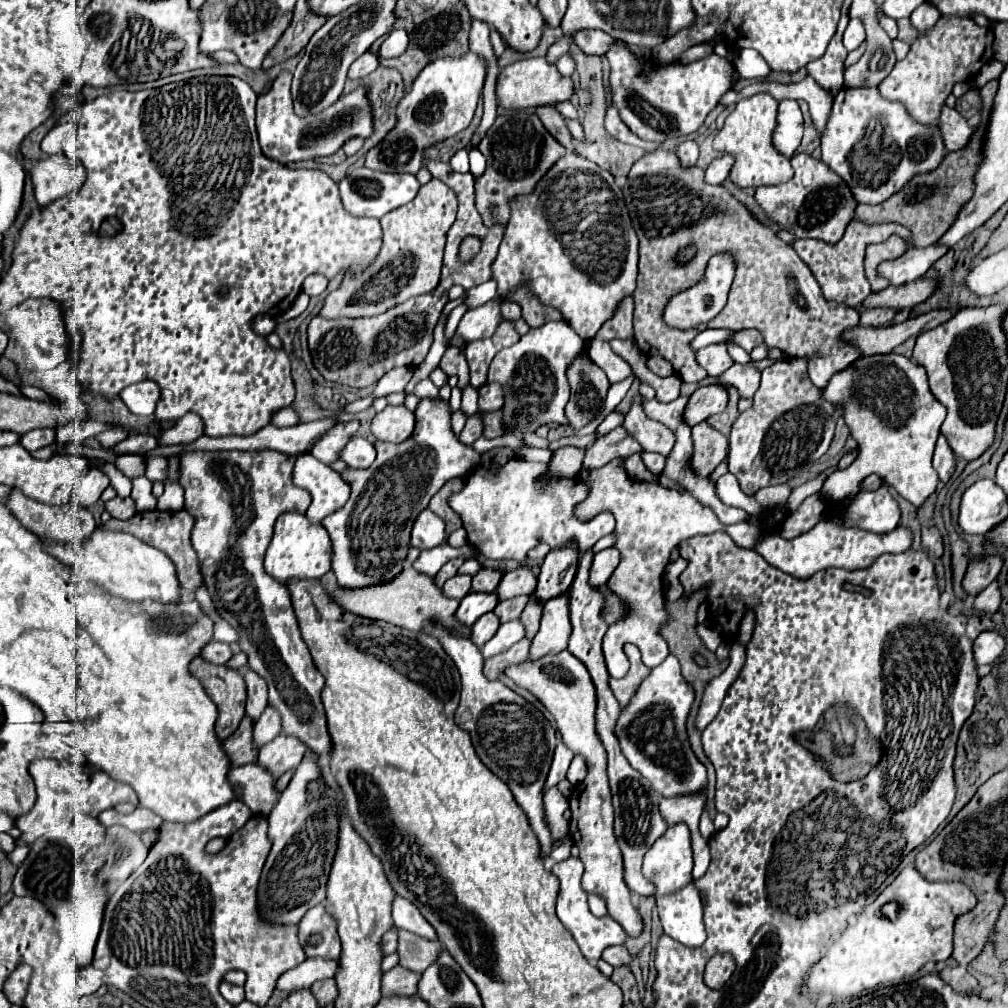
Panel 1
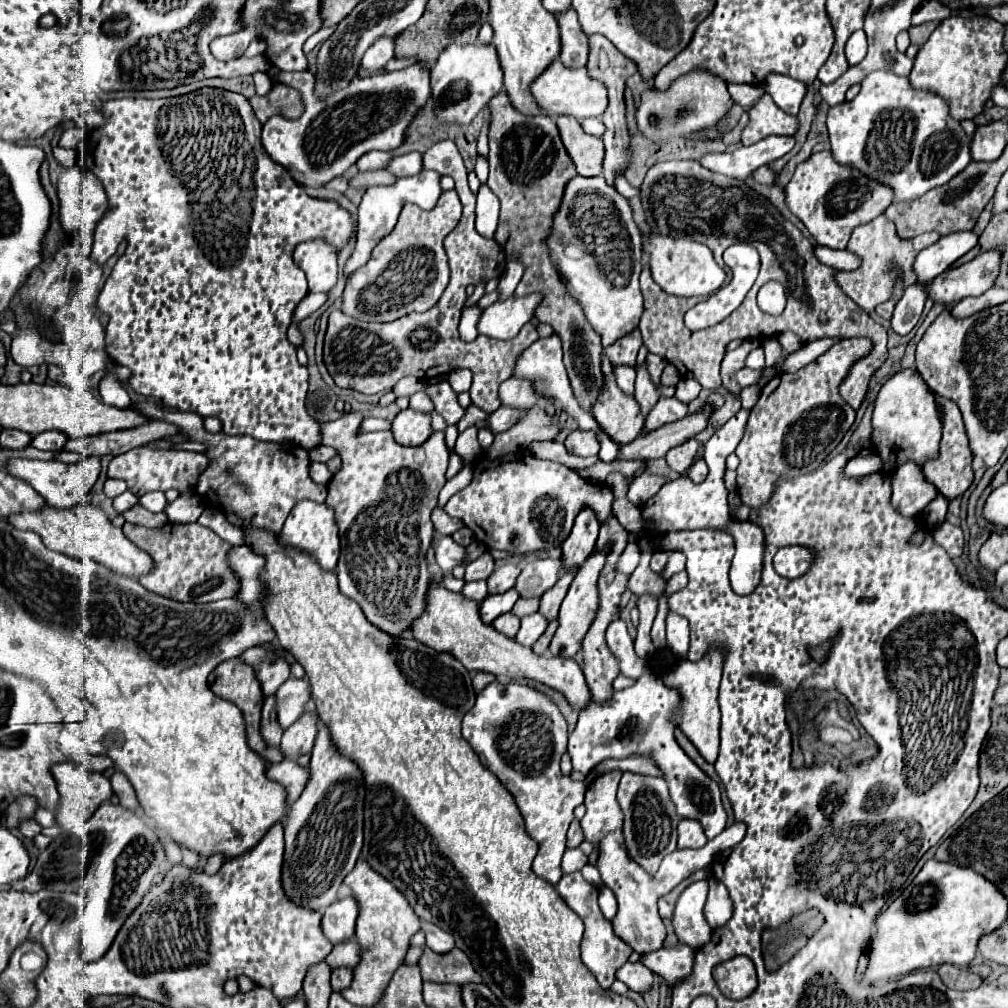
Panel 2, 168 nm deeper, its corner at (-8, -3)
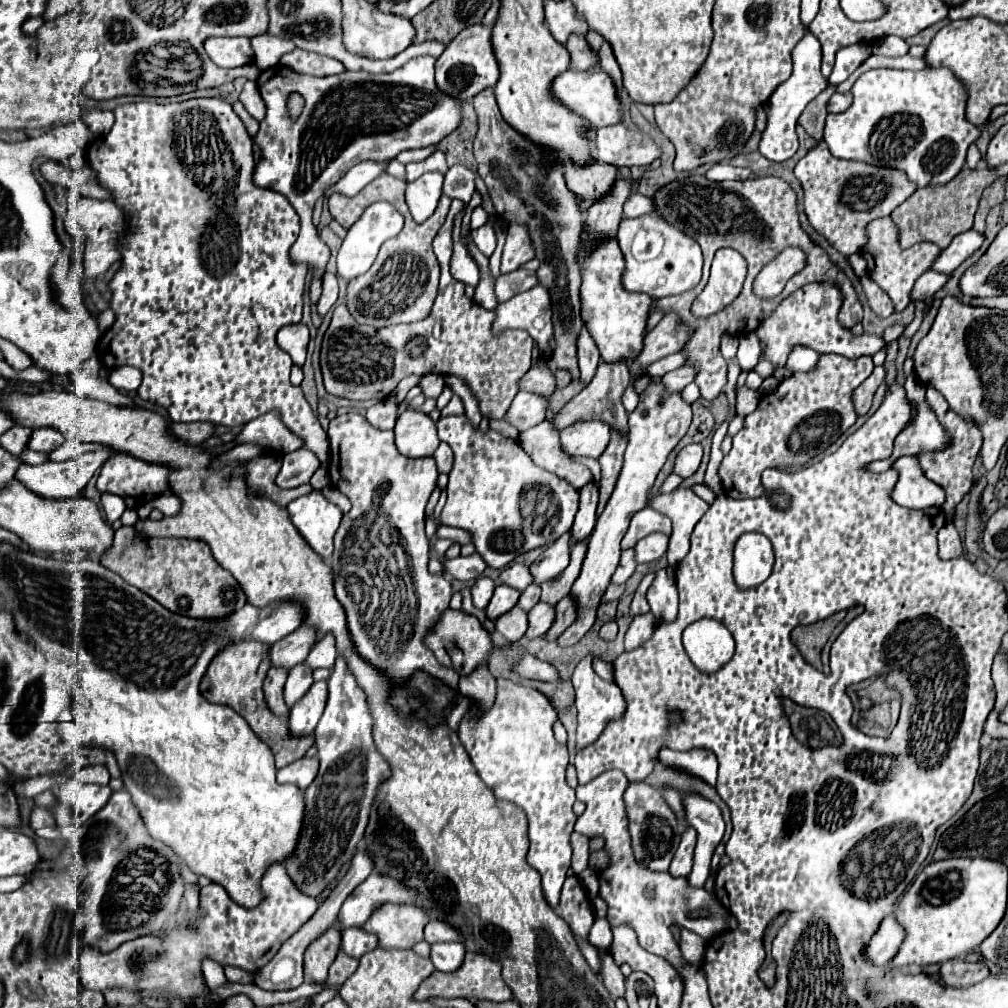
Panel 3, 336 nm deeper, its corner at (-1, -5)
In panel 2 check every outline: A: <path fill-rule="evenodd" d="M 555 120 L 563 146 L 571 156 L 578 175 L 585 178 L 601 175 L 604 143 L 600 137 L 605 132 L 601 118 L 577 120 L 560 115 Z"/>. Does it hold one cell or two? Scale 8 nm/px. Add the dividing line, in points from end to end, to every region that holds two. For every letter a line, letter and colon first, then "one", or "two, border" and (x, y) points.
A: two, border (580, 120), (580, 126), (586, 132), (599, 137)

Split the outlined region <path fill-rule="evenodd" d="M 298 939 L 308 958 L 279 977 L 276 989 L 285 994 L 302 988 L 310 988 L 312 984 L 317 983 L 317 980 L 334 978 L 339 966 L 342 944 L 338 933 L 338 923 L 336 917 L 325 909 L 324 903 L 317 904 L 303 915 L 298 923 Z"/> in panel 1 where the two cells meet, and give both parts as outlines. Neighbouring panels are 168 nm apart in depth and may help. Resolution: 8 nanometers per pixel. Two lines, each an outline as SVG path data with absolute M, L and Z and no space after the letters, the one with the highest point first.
M324 903L310 908L298 923L298 939L309 958L320 957L339 961L342 944L336 917Z
M320 957L306 958L299 966L292 968L279 977L276 989L285 994L302 988L310 988L317 980L334 978L338 969L338 961Z

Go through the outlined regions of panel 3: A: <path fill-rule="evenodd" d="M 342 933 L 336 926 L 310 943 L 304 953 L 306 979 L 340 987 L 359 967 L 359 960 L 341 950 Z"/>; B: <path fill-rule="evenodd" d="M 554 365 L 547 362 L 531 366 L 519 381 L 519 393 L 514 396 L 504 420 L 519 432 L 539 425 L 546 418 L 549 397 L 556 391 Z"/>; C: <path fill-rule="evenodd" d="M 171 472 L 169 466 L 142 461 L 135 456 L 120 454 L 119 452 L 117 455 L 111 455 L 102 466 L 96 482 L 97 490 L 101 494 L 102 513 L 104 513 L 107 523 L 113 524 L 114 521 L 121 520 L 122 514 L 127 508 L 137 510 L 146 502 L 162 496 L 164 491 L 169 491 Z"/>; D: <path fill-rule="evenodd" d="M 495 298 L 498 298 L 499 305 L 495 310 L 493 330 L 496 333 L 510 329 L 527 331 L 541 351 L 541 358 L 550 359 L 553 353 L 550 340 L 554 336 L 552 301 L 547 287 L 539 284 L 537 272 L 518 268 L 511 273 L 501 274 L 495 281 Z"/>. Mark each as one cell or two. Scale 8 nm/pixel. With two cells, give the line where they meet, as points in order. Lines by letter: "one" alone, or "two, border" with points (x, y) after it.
A: two, border (340, 949), (329, 966), (326, 975), (327, 981)
B: two, border (519, 390), (536, 392), (548, 397)
C: two, border (101, 494), (103, 492), (117, 494), (127, 507)
D: two, border (539, 284), (518, 292), (508, 300), (499, 302)

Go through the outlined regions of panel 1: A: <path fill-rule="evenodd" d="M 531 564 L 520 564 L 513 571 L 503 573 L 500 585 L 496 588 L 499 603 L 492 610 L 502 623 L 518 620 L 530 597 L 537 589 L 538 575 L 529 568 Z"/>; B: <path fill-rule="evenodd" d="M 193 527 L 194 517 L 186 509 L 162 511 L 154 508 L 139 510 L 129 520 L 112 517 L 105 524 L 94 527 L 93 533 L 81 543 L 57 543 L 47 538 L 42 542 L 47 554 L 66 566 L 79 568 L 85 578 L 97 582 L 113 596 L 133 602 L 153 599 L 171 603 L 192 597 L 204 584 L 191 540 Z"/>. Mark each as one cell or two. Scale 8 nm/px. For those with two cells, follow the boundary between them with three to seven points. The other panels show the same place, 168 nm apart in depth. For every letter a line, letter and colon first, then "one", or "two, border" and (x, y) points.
A: two, border (529, 597), (526, 594), (521, 594), (500, 601)
B: two, border (101, 526), (105, 529), (131, 533), (160, 549), (174, 566), (178, 588), (183, 597)

